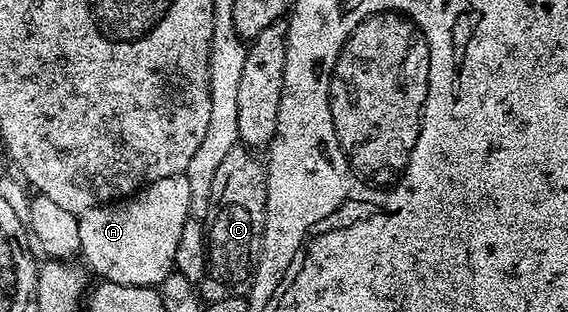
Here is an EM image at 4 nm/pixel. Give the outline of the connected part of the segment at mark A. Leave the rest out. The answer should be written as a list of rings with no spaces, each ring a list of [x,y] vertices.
[[[176,174],[155,180],[127,198],[83,211],[78,226],[84,265],[107,282],[159,287],[175,270],[175,248],[179,248],[183,224],[190,221],[190,204],[191,184],[187,184],[184,174]]]

